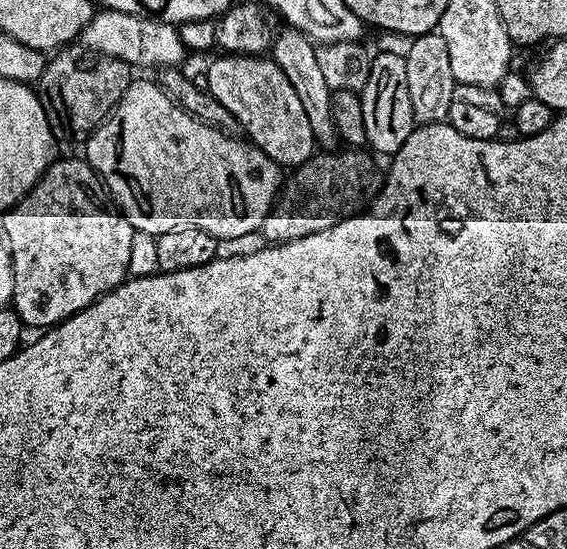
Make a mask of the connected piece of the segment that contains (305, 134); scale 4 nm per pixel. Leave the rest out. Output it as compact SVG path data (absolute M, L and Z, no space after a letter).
M264 55L219 56L208 65L206 88L234 115L237 126L248 132L247 140L281 167L295 167L311 159L317 143L310 131L310 119L306 119L302 99L298 99L294 87L290 87L290 79L282 75L282 67Z

